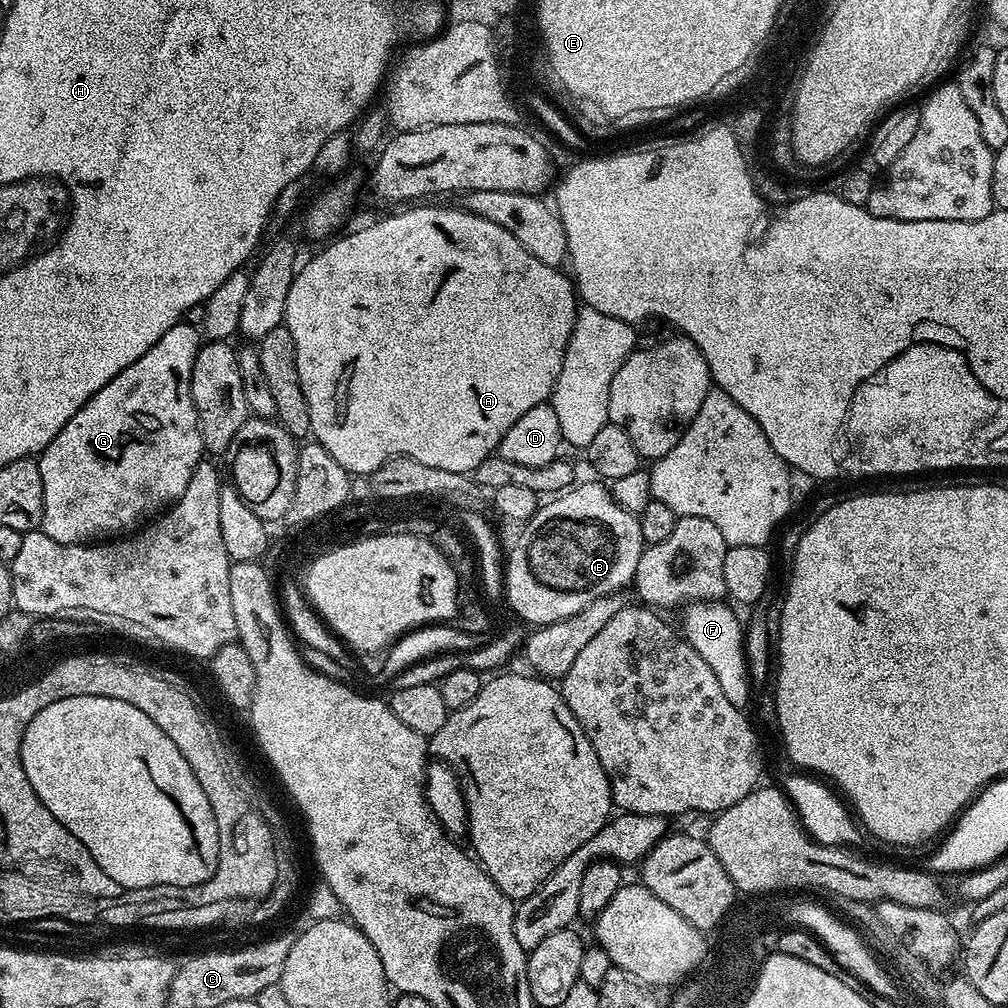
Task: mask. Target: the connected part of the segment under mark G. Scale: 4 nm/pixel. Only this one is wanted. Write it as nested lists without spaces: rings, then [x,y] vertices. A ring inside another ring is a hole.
[[[181,322],[170,330],[166,330],[166,334],[162,334],[162,338],[158,338],[158,342],[154,342],[154,346],[150,346],[150,350],[146,350],[146,354],[142,354],[142,358],[138,358],[136,362],[126,366],[126,370],[122,370],[110,383],[102,386],[102,390],[98,390],[98,394],[94,394],[88,399],[82,406],[82,410],[78,410],[78,414],[74,414],[74,418],[70,418],[70,422],[66,422],[66,426],[62,426],[62,430],[50,442],[50,446],[46,446],[43,452],[39,453],[38,463],[42,474],[42,498],[44,499],[44,517],[40,528],[50,538],[54,538],[54,542],[89,545],[93,542],[104,542],[109,538],[131,533],[133,530],[139,529],[149,518],[163,513],[165,509],[175,504],[177,498],[184,493],[190,482],[190,474],[194,474],[196,465],[205,455],[198,414],[192,397],[192,371],[201,343],[202,332],[197,325]]]

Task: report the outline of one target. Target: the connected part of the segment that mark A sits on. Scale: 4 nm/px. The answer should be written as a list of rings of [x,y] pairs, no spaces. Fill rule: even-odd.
[[[424,202],[419,206],[404,206],[393,211],[396,212],[393,216],[384,216],[381,220],[376,220],[373,224],[368,224],[365,228],[350,233],[349,236],[344,236],[345,234],[337,235],[331,241],[333,244],[325,250],[324,256],[316,256],[313,260],[306,261],[304,266],[302,264],[299,267],[298,278],[292,281],[292,287],[288,291],[289,296],[286,298],[283,327],[291,328],[292,337],[298,342],[298,363],[300,366],[298,376],[300,377],[302,394],[306,394],[310,406],[312,436],[323,443],[324,449],[330,454],[330,458],[334,458],[334,462],[338,462],[338,466],[347,468],[349,473],[355,474],[357,477],[359,477],[358,475],[367,477],[382,467],[386,461],[392,460],[396,456],[409,456],[426,466],[438,466],[438,470],[471,474],[478,466],[478,462],[482,462],[487,456],[493,455],[499,449],[506,430],[510,430],[510,426],[514,426],[516,417],[526,414],[526,410],[534,410],[534,406],[545,403],[551,397],[554,386],[558,382],[564,351],[570,342],[570,334],[574,330],[574,322],[578,311],[578,292],[571,279],[568,279],[569,281],[564,280],[559,267],[550,267],[546,262],[538,262],[538,258],[534,258],[534,254],[530,254],[530,250],[526,250],[526,246],[522,246],[522,242],[518,242],[518,238],[514,238],[514,234],[510,234],[510,230],[500,230],[495,222],[484,222],[482,217],[478,214],[470,214],[468,209],[463,206],[439,208],[436,204],[439,203]]]

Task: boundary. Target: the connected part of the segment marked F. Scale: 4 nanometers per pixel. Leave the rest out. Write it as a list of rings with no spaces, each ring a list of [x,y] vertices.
[[[698,600],[695,604],[683,609],[684,628],[682,635],[698,654],[702,654],[702,662],[714,670],[714,678],[718,678],[718,686],[722,686],[722,694],[726,694],[729,702],[741,710],[747,709],[748,695],[754,691],[750,683],[748,658],[744,650],[746,639],[742,620],[735,616],[720,600]]]

